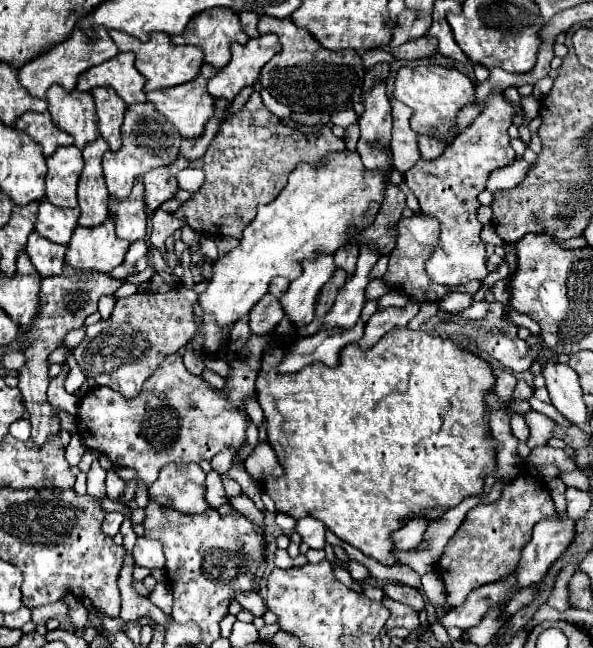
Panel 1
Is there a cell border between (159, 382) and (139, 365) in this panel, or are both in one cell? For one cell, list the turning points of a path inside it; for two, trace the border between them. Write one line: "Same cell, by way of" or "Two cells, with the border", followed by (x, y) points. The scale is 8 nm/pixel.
Two cells, with the border (98, 386), (108, 386), (122, 394), (123, 398), (136, 398), (141, 393), (145, 382), (165, 361), (165, 358), (177, 353)

